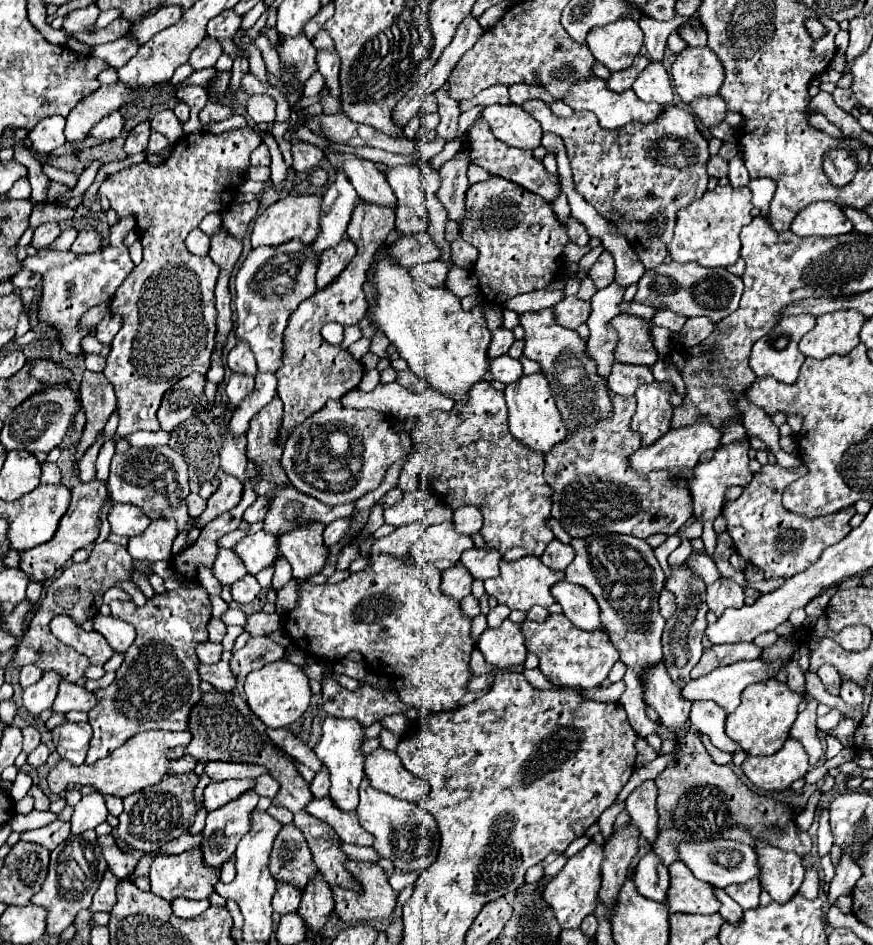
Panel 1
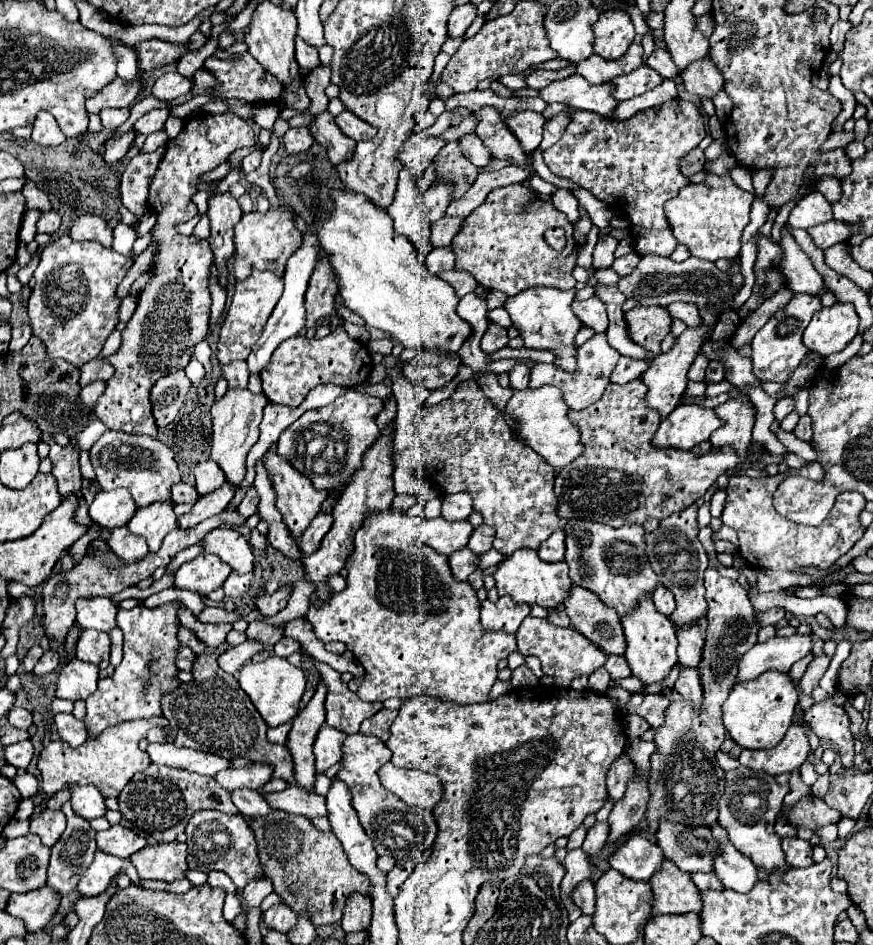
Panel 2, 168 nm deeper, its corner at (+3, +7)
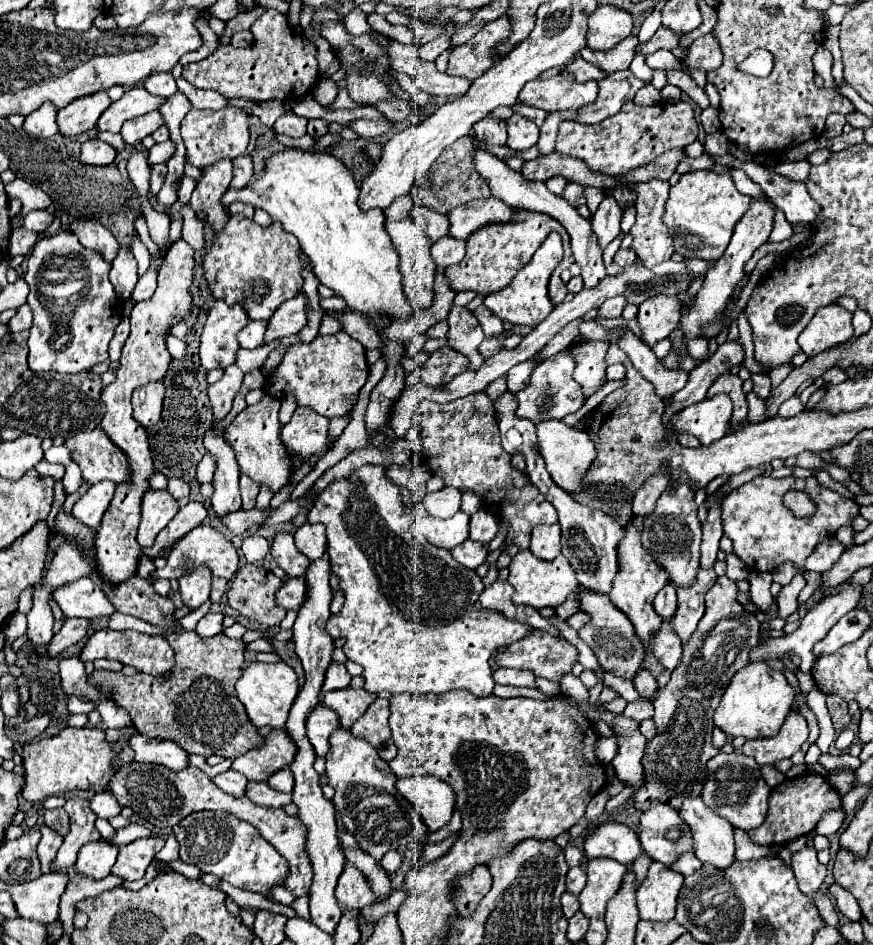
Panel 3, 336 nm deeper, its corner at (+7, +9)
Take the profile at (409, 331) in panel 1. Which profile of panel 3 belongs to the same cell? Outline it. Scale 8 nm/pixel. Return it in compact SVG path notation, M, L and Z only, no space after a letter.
M302 149L278 151L270 155L266 159L264 175L258 181L246 185L240 191L230 189L226 191L226 195L222 195L224 207L228 207L232 201L252 203L254 207L264 209L272 221L280 223L286 233L296 235L302 251L306 253L306 257L314 267L314 275L320 279L322 285L334 289L336 295L340 295L352 311L380 313L396 321L408 321L410 317L414 317L414 309L406 303L404 297L404 287L398 271L398 253L394 251L390 237L384 229L384 213L380 209L370 209L368 213L364 213L356 205L356 199L358 199L358 187L352 179L350 169L340 159L336 159L328 151L302 151Z

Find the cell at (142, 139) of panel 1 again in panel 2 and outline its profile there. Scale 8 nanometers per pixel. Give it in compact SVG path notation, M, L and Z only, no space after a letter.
M134 131L122 133L122 135L118 135L118 137L114 135L112 139L108 139L108 141L104 143L104 159L106 159L108 163L122 159L122 157L126 155L126 151L130 149L130 145L132 145L134 139L136 139Z

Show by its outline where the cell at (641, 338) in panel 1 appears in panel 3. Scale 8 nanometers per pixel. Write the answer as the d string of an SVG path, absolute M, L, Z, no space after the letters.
M654 295L640 305L638 323L644 333L644 343L654 347L658 341L666 339L678 325L682 317L680 299L668 295Z

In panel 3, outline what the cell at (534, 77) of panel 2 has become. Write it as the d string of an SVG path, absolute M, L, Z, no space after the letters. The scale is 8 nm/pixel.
M576 57L576 61L566 67L566 71L572 73L572 75L576 75L576 81L590 81L590 79L600 81L600 79L606 77L604 71L598 71L598 67L590 65L590 63L584 61L582 57Z

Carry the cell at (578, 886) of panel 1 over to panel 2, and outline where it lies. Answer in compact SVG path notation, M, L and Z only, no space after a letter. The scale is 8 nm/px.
M574 849L568 851L566 859L564 859L564 877L562 877L562 885L560 885L560 893L562 893L562 901L568 910L568 919L574 921L578 919L582 913L580 909L574 905L574 901L570 899L570 893L574 891L574 887L578 887L582 881L588 881L592 877L592 863L588 859L588 853L584 853L584 849Z

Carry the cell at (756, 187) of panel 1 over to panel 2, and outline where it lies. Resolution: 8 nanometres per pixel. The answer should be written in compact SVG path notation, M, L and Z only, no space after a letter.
M786 225L780 229L782 233L782 247L784 247L784 275L786 287L794 293L808 293L822 297L822 305L834 305L836 297L830 289L824 289L824 281L810 263L808 255L796 245Z

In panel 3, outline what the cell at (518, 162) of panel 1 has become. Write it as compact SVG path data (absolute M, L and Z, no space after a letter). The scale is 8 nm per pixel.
M486 117L474 125L474 133L480 141L506 145L506 121L496 117Z

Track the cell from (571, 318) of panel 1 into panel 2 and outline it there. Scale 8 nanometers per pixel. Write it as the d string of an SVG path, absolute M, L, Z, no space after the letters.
M592 297L592 299L586 299L586 301L574 299L572 309L574 309L574 315L582 321L582 325L592 327L596 333L606 331L606 325L608 325L606 305L598 297Z

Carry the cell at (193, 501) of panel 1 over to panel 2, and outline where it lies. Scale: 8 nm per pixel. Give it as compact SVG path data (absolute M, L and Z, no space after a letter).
M176 483L172 487L172 499L174 499L174 503L194 503L198 499L198 493L194 487L190 487L186 483Z

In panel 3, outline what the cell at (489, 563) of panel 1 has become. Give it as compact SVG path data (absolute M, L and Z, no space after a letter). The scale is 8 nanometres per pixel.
M480 509L478 513L470 515L470 539L472 541L488 545L496 533L498 533L498 523L494 515L490 515L486 509Z

